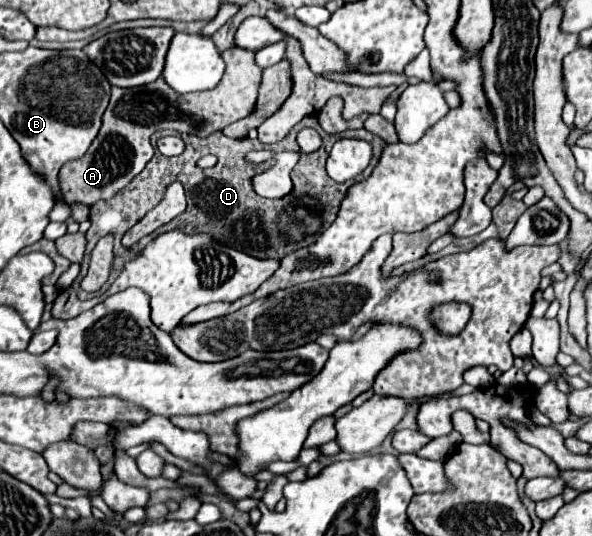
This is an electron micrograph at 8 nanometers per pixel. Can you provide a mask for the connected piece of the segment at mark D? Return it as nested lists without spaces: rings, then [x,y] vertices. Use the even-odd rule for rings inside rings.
[[[307,116],[307,118],[303,118],[290,130],[283,142],[277,142],[277,144],[275,144],[275,150],[273,150],[273,152],[299,150],[299,144],[297,144],[295,136],[305,127],[314,128],[321,134],[323,146],[321,146],[319,150],[311,152],[311,154],[301,154],[297,166],[291,170],[293,190],[291,190],[291,194],[287,194],[287,196],[283,196],[283,198],[279,198],[279,200],[261,198],[261,196],[257,196],[257,194],[253,192],[253,188],[251,188],[251,178],[259,172],[259,168],[257,168],[257,164],[247,162],[247,154],[249,154],[251,150],[265,150],[265,144],[259,142],[259,140],[249,140],[249,138],[233,140],[233,138],[227,138],[223,132],[215,132],[213,136],[207,136],[207,138],[197,138],[197,136],[181,134],[181,138],[183,138],[183,142],[185,142],[185,150],[183,150],[181,156],[165,158],[163,154],[155,152],[155,156],[147,162],[145,170],[143,170],[141,174],[137,174],[137,176],[131,180],[129,186],[121,188],[121,192],[117,192],[117,196],[113,196],[113,198],[109,198],[109,200],[99,200],[97,204],[91,206],[91,218],[89,218],[89,220],[91,220],[91,228],[87,230],[87,250],[85,250],[85,258],[83,258],[83,262],[81,262],[81,274],[79,274],[77,280],[73,282],[73,288],[75,288],[75,292],[79,294],[79,298],[81,298],[81,300],[93,298],[93,294],[83,292],[83,290],[79,288],[79,282],[81,282],[81,278],[87,274],[89,256],[91,256],[91,250],[95,248],[97,240],[103,238],[103,236],[107,236],[107,234],[113,234],[113,236],[117,238],[117,246],[119,246],[119,248],[125,248],[125,246],[121,246],[123,234],[125,234],[131,226],[135,226],[135,224],[159,202],[159,198],[163,196],[167,184],[171,184],[171,182],[175,182],[175,180],[179,180],[179,182],[185,186],[185,192],[187,192],[187,210],[185,210],[181,216],[177,216],[171,224],[155,230],[153,234],[149,234],[149,236],[145,236],[143,240],[139,240],[133,248],[129,248],[129,260],[137,258],[139,252],[141,252],[141,248],[145,248],[145,244],[149,244],[149,242],[155,240],[161,232],[167,232],[167,230],[181,230],[181,232],[185,232],[185,234],[207,234],[207,236],[213,236],[213,240],[217,240],[219,244],[225,244],[225,246],[229,246],[229,248],[237,248],[237,250],[241,250],[241,252],[245,252],[245,254],[249,254],[249,256],[255,256],[255,258],[275,258],[275,260],[281,260],[283,256],[287,256],[287,254],[291,254],[291,252],[295,252],[295,250],[299,250],[299,248],[303,248],[303,246],[313,244],[313,242],[319,238],[319,234],[323,234],[323,232],[331,226],[331,222],[335,220],[337,210],[339,210],[339,204],[341,204],[341,200],[345,198],[347,188],[351,186],[351,182],[347,182],[347,184],[337,184],[337,182],[331,180],[331,178],[327,176],[327,172],[325,172],[325,160],[327,160],[327,154],[329,154],[331,146],[335,144],[335,140],[337,140],[337,138],[343,138],[343,136],[363,138],[365,142],[369,142],[369,144],[373,146],[373,160],[371,160],[371,164],[375,164],[375,162],[379,160],[379,154],[381,154],[381,150],[385,148],[385,142],[383,142],[381,138],[373,136],[371,132],[367,132],[365,128],[361,128],[361,130],[345,130],[345,132],[339,134],[339,136],[337,136],[337,134],[327,134],[327,132],[323,132],[324,130],[320,127],[317,116]],[[205,154],[217,156],[217,164],[215,164],[213,168],[199,168],[199,166],[197,166],[197,160],[199,160],[201,156],[205,156]]]

